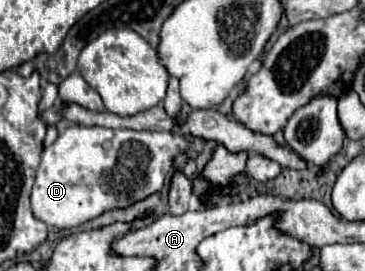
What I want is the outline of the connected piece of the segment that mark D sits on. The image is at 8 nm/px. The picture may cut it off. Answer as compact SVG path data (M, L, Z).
M80 125L68 127L42 153L32 189L34 217L56 229L76 229L106 211L126 209L132 203L158 193L166 175L172 173L174 161L188 153L188 149L188 139L172 133Z

